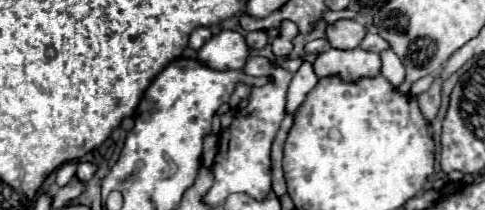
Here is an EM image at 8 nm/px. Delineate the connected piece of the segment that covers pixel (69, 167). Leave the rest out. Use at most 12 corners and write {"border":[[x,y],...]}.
{"border":[[75,162],[65,163],[56,172],[56,184],[68,184],[76,174]]}

